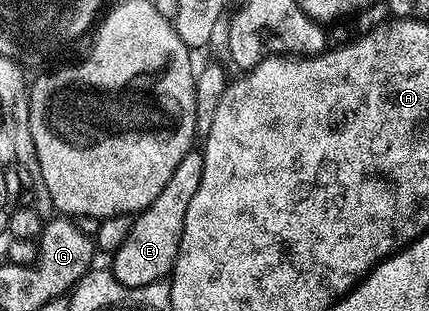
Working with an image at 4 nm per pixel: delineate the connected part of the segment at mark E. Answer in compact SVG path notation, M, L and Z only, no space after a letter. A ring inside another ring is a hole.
M192 151L180 159L176 171L172 171L172 179L164 186L164 191L152 199L147 209L134 217L128 237L120 247L112 253L114 278L124 287L135 289L169 278L176 255L180 251L180 239L184 231L184 215L188 215L188 203L200 188L200 175L204 175L204 159L201 152Z

